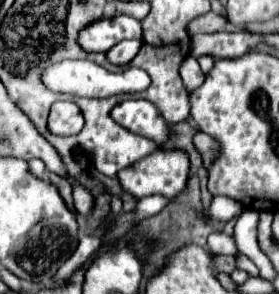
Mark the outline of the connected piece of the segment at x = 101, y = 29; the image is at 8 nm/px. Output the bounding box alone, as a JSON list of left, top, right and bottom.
[78,16,142,52]

